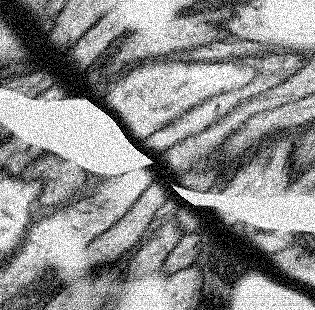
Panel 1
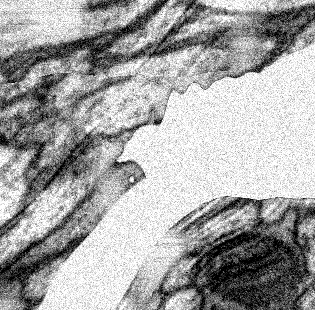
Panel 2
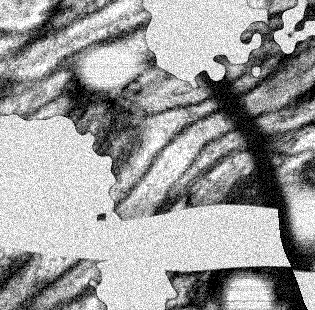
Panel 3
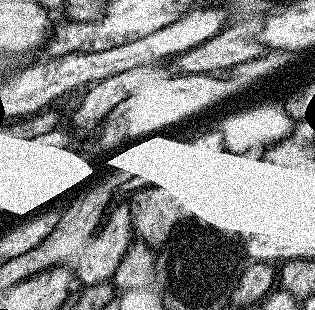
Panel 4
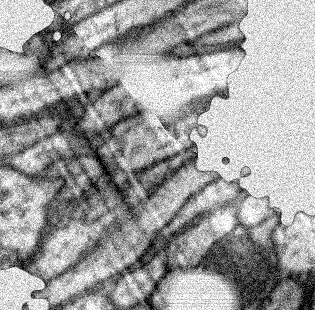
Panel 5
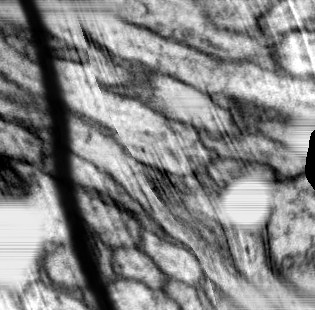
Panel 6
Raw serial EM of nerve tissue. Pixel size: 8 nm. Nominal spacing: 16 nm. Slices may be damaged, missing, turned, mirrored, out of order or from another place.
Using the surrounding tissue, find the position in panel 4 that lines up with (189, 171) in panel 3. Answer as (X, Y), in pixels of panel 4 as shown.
(131, 181)

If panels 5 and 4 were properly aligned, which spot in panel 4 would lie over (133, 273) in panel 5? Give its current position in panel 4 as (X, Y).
(93, 243)

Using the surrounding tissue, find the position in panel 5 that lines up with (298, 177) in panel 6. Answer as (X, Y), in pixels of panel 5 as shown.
(26, 175)

